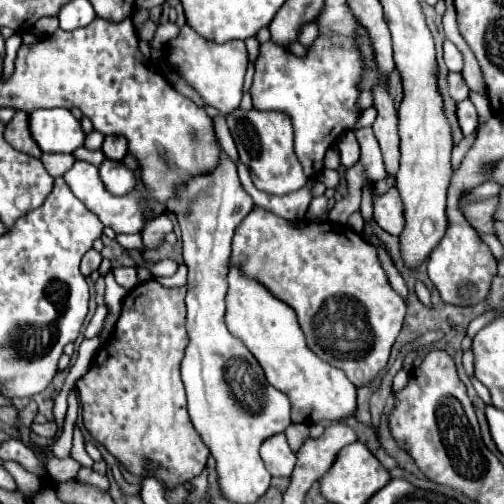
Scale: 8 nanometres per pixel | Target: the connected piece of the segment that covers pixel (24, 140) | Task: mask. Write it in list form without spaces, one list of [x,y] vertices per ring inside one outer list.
[[[18,111],[12,121],[6,125],[6,133],[4,133],[6,141],[10,145],[14,145],[16,149],[32,155],[32,157],[40,157],[42,151],[36,145],[36,141],[32,139],[32,133],[28,129],[28,113],[26,111]]]

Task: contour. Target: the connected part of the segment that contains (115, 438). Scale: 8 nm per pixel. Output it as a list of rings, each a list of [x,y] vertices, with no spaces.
[[[156,279],[140,283],[124,299],[124,309],[116,325],[116,335],[112,345],[100,349],[96,355],[96,365],[76,383],[78,397],[84,407],[84,427],[102,443],[128,471],[142,475],[144,461],[152,459],[160,465],[156,477],[164,481],[166,487],[176,483],[188,483],[196,477],[208,461],[208,447],[196,433],[194,425],[188,421],[188,409],[184,401],[184,383],[180,379],[180,361],[188,345],[186,335],[186,307],[184,307],[186,287],[162,287]]]

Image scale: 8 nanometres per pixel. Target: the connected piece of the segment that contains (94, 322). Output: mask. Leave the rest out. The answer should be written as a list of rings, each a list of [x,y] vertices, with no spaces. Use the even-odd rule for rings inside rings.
[[[99,305],[96,308],[95,313],[84,332],[85,338],[90,339],[90,337],[95,337],[101,331],[107,312],[106,305]]]

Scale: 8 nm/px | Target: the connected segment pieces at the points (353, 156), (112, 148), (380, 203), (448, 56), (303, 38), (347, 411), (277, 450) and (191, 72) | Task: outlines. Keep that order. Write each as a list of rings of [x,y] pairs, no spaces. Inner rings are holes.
[[[346,131],[338,139],[338,149],[340,149],[340,161],[344,167],[352,167],[360,157],[360,147],[358,147],[358,141],[352,131]]]
[[[108,135],[108,137],[104,139],[102,151],[106,153],[108,159],[122,161],[124,155],[128,153],[128,141],[126,141],[126,137],[122,137],[122,135]]]
[[[396,187],[388,189],[384,195],[372,191],[372,205],[374,219],[384,231],[392,235],[400,235],[404,231],[404,205]]]
[[[444,41],[444,63],[448,71],[462,71],[462,53],[450,41]]]
[[[308,25],[308,27],[304,27],[304,31],[300,33],[300,43],[302,43],[304,47],[308,47],[316,41],[318,35],[318,25]]]
[[[234,265],[228,273],[226,327],[252,351],[264,369],[266,381],[288,395],[294,423],[314,423],[324,419],[338,421],[354,413],[354,383],[344,375],[344,371],[328,365],[308,349],[294,309],[278,297],[272,297],[262,283],[246,277],[238,265]]]
[[[284,433],[268,437],[260,447],[260,457],[266,469],[272,473],[272,477],[290,477],[292,475],[296,455],[288,447]]]
[[[182,27],[182,33],[176,39],[168,41],[166,51],[170,63],[178,67],[178,73],[204,97],[208,105],[216,107],[220,113],[230,113],[240,105],[244,73],[248,67],[244,41],[228,41],[220,45],[214,41],[206,41],[190,27]]]

